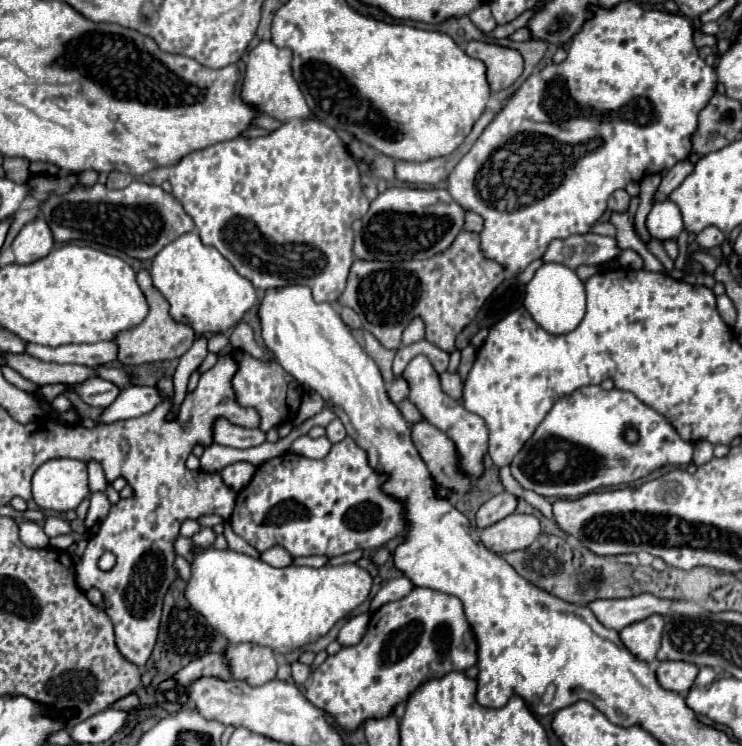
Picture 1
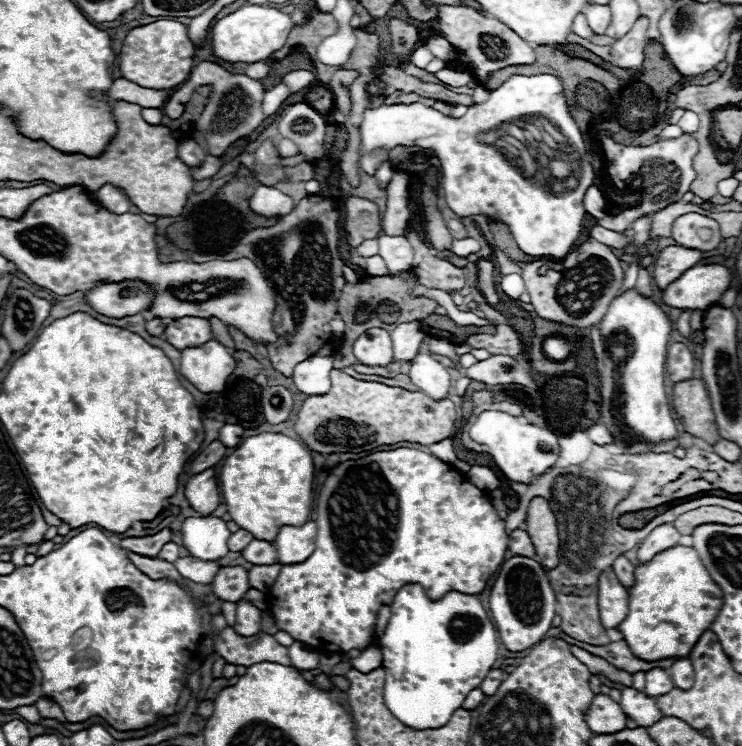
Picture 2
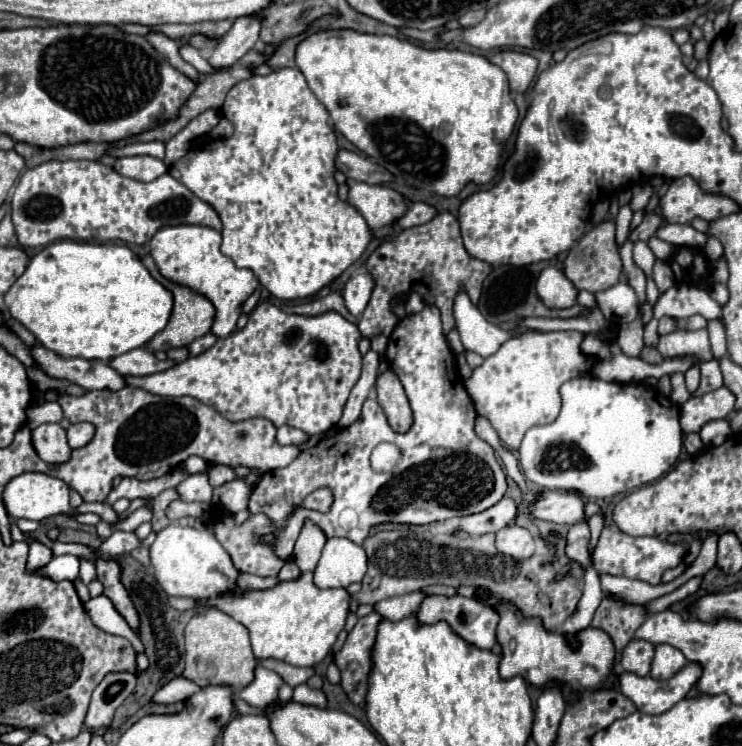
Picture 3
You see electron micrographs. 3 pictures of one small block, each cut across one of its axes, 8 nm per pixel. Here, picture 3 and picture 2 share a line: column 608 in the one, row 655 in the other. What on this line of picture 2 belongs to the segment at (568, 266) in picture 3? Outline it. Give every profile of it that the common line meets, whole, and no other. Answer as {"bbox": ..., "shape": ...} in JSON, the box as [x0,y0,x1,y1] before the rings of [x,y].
{"bbox":[214,626,290,666],"shape":[[[230,626],[214,638],[214,652],[228,664],[252,666],[252,662],[280,662],[290,664],[286,646],[278,644],[270,634],[254,634],[250,638],[238,636]]]}

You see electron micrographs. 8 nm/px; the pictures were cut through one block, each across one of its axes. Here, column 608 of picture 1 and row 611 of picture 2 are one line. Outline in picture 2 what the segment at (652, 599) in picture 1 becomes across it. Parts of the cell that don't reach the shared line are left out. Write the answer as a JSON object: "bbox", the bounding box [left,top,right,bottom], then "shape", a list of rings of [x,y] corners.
{"bbox":[598,570,628,630],"shape":[[[612,570],[600,574],[598,580],[598,608],[600,608],[600,622],[606,630],[618,628],[620,622],[628,614],[628,592],[618,582]]]}

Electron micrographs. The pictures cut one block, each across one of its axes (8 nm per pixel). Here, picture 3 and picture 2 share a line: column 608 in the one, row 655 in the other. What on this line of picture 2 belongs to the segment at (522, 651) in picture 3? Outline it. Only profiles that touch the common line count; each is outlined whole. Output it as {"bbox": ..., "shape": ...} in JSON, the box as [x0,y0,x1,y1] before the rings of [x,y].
{"bbox":[618,546,724,658],"shape":[[[674,546],[656,554],[648,564],[636,566],[636,582],[628,596],[628,616],[618,626],[638,658],[688,656],[704,630],[722,608],[724,594],[710,578],[698,552],[690,546]]]}

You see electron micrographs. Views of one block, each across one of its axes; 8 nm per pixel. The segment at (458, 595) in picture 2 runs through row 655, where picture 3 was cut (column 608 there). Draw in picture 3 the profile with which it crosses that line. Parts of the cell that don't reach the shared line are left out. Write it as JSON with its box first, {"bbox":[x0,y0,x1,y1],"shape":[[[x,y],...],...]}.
{"bbox":[518,376,682,498],"shape":[[[594,376],[574,378],[562,384],[562,410],[560,416],[552,424],[532,426],[520,448],[518,460],[524,476],[540,486],[542,490],[566,490],[578,492],[586,498],[610,498],[616,494],[630,492],[648,482],[658,480],[666,474],[678,460],[682,450],[682,428],[680,428],[680,408],[666,394],[658,390],[658,408],[652,406],[654,392],[646,388],[646,384],[620,384],[620,382],[604,382]]]}

